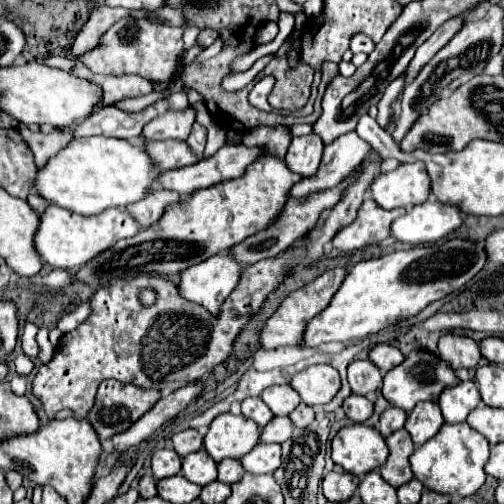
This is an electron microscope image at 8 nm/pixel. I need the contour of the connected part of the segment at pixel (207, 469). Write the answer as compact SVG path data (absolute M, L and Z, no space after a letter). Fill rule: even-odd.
M200 449L196 453L190 453L188 457L182 459L182 475L196 483L196 485L208 485L212 481L216 481L216 463L214 459L206 453L206 449Z

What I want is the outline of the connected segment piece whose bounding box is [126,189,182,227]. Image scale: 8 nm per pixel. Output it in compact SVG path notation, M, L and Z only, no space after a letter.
M154 189L142 201L138 201L126 209L140 223L140 227L152 227L152 225L156 225L156 221L160 221L160 217L164 215L164 209L168 205L180 203L180 201L182 201L182 197L178 193L172 193L166 189Z

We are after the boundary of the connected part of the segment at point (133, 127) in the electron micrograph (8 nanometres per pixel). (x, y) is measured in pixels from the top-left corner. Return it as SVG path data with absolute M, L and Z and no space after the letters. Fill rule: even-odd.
M174 99L172 103L168 103L168 101L166 103L164 101L154 101L152 105L148 105L142 111L136 111L136 113L122 111L118 107L102 107L94 115L90 115L84 123L74 127L72 139L76 139L76 137L90 137L90 135L132 139L132 137L138 137L142 133L142 127L150 119L166 113L166 109L170 109L170 107L184 109L186 101L188 99Z

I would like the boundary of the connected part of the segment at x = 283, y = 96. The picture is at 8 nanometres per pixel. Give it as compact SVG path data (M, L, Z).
M274 57L262 73L256 75L256 79L262 79L266 75L274 75L276 83L270 93L270 105L274 109L288 109L298 111L308 103L310 97L310 85L314 77L314 69L304 65L302 61L294 71L288 67L286 57Z

